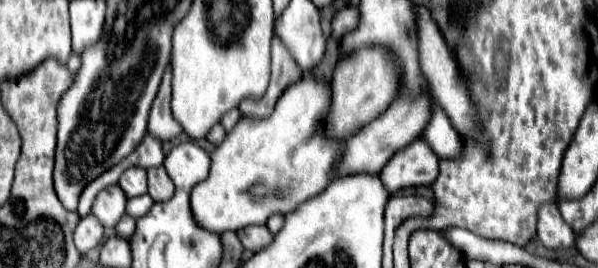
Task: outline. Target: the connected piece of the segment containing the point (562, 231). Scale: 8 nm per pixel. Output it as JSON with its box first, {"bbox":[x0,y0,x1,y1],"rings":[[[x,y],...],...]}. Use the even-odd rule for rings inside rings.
{"bbox":[537,205,577,249],"rings":[[[541,205],[537,221],[537,237],[549,249],[573,247],[577,233],[563,221],[557,205]]]}

